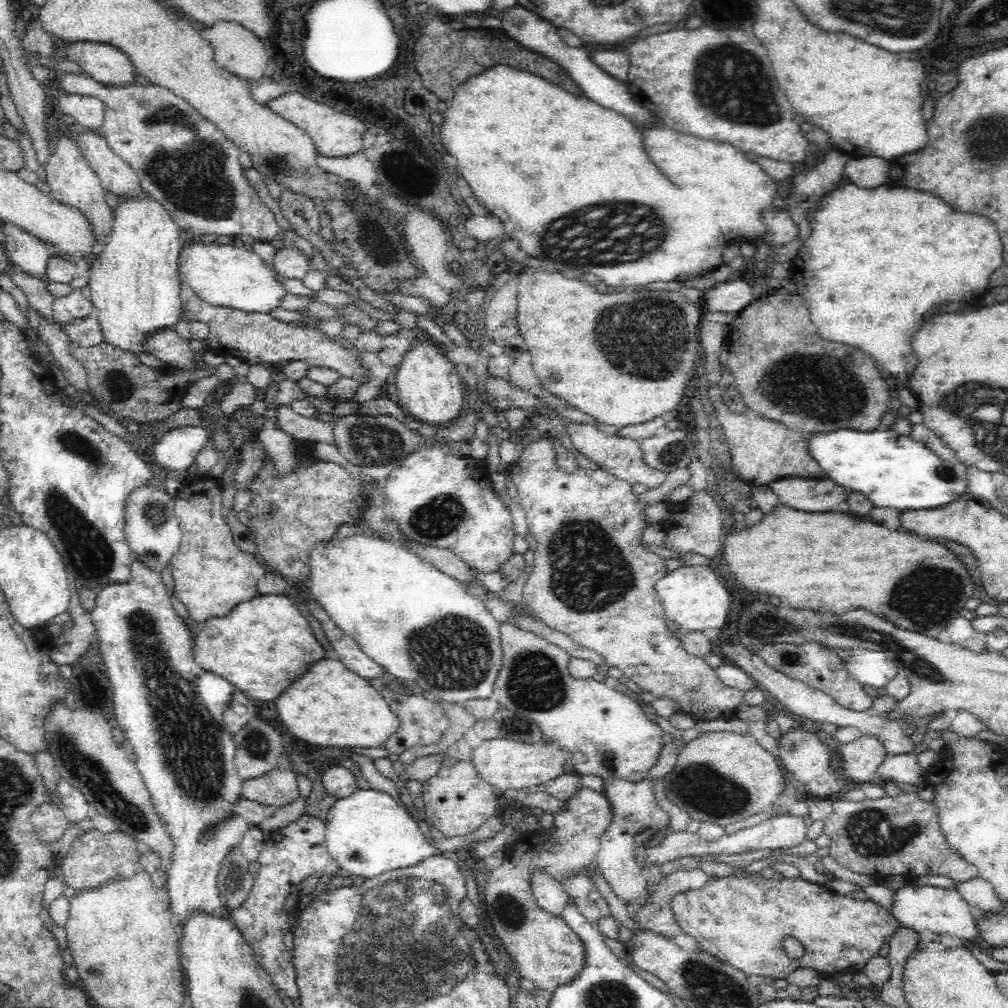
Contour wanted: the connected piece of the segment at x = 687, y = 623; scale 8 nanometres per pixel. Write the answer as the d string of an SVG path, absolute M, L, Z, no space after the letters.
M682 565L658 580L655 589L667 620L673 620L680 626L681 631L704 632L712 628L722 628L726 624L730 610L730 593L718 581L718 570L714 565Z

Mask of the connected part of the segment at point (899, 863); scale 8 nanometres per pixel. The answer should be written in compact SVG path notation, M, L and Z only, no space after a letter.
M900 793L896 797L884 795L884 798L854 801L838 799L832 801L830 809L825 808L825 816L822 817L823 828L821 834L825 834L830 840L828 855L850 872L874 877L878 882L888 876L903 876L911 874L918 878L923 875L944 876L952 881L965 882L979 877L977 869L966 862L956 850L948 846L942 831L938 826L938 809L936 805L921 800L916 793Z

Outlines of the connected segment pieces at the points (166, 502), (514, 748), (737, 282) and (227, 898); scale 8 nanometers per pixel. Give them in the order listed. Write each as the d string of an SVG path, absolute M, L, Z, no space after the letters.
M154 484L138 486L124 504L124 529L131 552L135 560L155 572L161 572L164 566L169 566L168 562L171 562L182 538L182 530L175 516L175 501L163 487Z
M493 738L482 741L474 748L472 755L473 765L477 773L488 784L494 786L500 792L512 788L512 790L526 789L528 786L549 784L553 779L562 775L566 758L570 753L554 741L540 743L528 743L509 738Z
M738 275L703 292L710 312L730 312L734 315L750 306L756 299L753 288Z
M239 844L227 852L220 864L217 875L218 891L222 903L232 910L246 901L253 888L255 877L249 872L250 864Z

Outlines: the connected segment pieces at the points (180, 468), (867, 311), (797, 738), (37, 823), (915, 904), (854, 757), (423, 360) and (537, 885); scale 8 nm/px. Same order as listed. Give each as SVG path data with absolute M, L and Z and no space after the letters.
M199 423L170 429L149 453L149 459L168 474L185 473L192 468L199 451L210 445L212 436Z
M842 184L811 211L810 236L792 260L792 282L812 310L810 316L820 336L870 354L881 373L888 372L884 374L887 377L892 374L907 380L912 375L917 358L908 338L912 338L916 320L922 320L928 308L940 300L958 302L984 294L986 282L1000 266L1004 254L996 226L988 218L980 218L980 214L952 214L946 202L932 196L936 195L888 184L872 188Z
M796 730L796 732L790 732L790 734L784 734L780 738L780 758L782 765L786 769L786 772L791 772L793 778L797 779L802 785L812 794L818 794L818 796L826 797L830 794L836 794L836 792L842 791L842 780L838 776L838 772L834 770L834 754L832 750L828 748L826 742L818 740L818 734L816 732L808 732L808 730Z
M48 803L38 806L38 809L32 812L30 822L36 837L44 840L44 843L60 840L68 825L62 809L56 804Z
M904 886L894 891L890 914L899 923L900 928L917 932L929 930L938 936L951 934L959 943L972 942L978 935L975 925L976 911L955 889L943 890L932 886Z
M860 735L854 742L840 744L842 775L848 778L851 787L862 783L876 782L879 764L884 760L884 747L876 737Z
M429 336L428 340L416 337L410 341L410 348L393 370L391 380L398 389L398 404L407 416L420 422L448 426L466 410L465 388L456 366L449 361L440 344Z
M537 873L532 877L532 893L544 911L559 918L564 912L564 907L571 903L570 896L563 888L563 884L544 873Z

